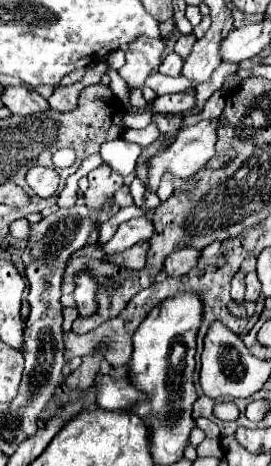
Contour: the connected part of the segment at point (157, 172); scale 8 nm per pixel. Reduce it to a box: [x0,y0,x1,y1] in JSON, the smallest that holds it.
[147,120,221,192]

